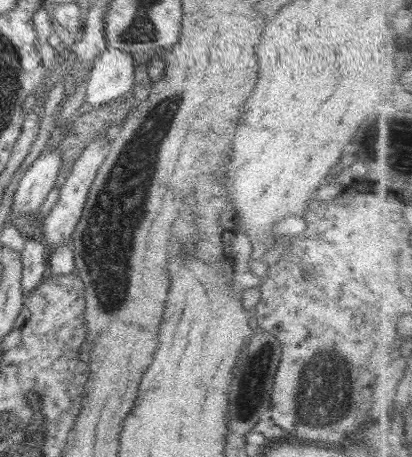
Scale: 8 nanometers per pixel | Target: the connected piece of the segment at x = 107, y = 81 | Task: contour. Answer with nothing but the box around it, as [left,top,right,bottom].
[85,46,135,107]

